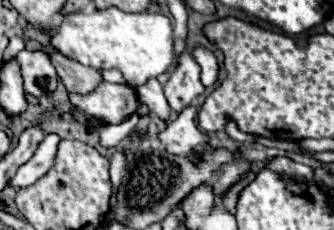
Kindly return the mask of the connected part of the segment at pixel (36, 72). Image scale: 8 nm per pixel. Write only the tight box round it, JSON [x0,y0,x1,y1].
[18,50,58,98]

